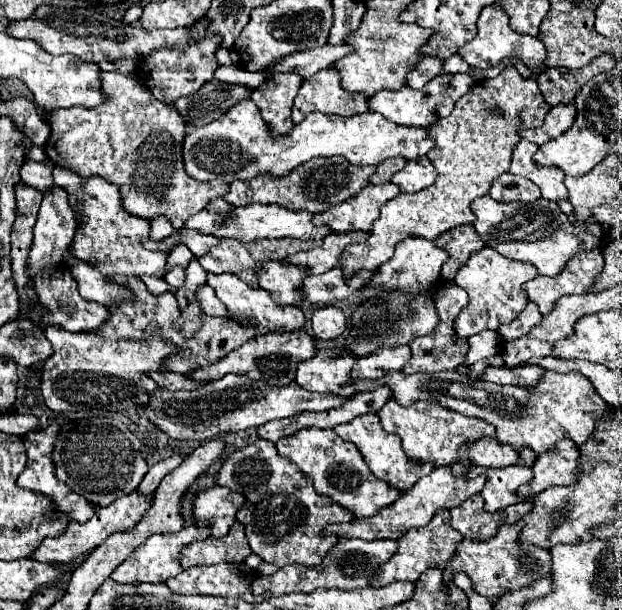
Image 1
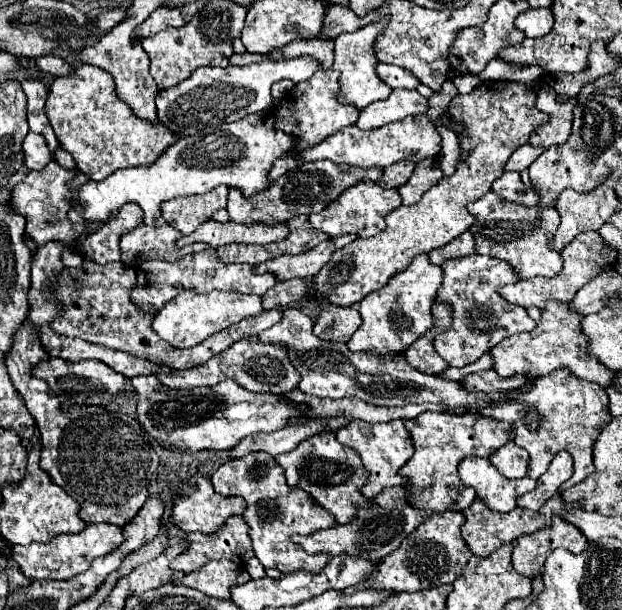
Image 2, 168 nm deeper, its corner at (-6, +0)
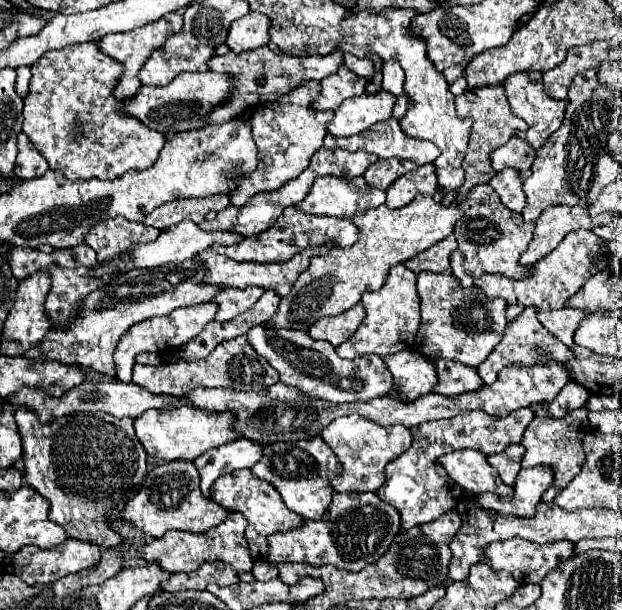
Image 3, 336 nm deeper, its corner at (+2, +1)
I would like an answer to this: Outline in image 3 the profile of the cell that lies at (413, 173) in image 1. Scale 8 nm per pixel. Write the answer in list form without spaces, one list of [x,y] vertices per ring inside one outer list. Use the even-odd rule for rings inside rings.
[[[423,164],[413,172],[395,180],[391,188],[387,188],[387,206],[401,208],[407,206],[417,194],[435,194],[437,192],[437,174],[433,164]]]

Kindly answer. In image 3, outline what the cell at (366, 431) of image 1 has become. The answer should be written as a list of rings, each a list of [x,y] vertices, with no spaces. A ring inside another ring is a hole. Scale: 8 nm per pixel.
[[[357,414],[337,418],[327,428],[323,428],[321,438],[331,446],[337,454],[339,462],[343,464],[343,474],[333,480],[335,492],[377,492],[379,486],[385,482],[385,464],[403,454],[411,446],[411,432],[409,428],[395,424],[395,426],[381,426],[371,420],[365,420]]]

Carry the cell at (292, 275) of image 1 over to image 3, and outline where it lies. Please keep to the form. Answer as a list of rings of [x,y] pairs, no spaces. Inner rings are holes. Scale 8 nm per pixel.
[[[189,258],[181,264],[165,264],[161,268],[135,268],[133,272],[125,272],[119,278],[111,280],[105,288],[91,292],[81,306],[81,316],[71,324],[67,332],[49,330],[45,340],[37,348],[25,352],[27,358],[43,358],[43,360],[59,360],[63,364],[79,364],[85,368],[99,370],[101,374],[115,376],[113,352],[123,332],[127,332],[133,324],[143,322],[155,316],[167,316],[177,308],[195,306],[201,302],[211,302],[213,294],[225,288],[213,288],[213,284],[201,284],[201,268],[197,268],[197,260]],[[179,270],[183,272],[183,280],[179,284],[167,282],[167,274]]]

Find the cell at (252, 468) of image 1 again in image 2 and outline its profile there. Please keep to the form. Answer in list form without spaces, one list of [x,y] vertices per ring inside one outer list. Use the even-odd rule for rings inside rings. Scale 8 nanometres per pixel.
[[[251,453],[241,461],[227,461],[213,473],[211,481],[219,495],[239,495],[245,499],[247,509],[243,513],[243,519],[251,527],[249,537],[253,541],[253,551],[263,567],[275,567],[281,573],[319,573],[327,565],[329,557],[309,557],[303,549],[297,549],[297,545],[293,545],[289,537],[309,535],[317,529],[333,527],[333,515],[317,507],[317,503],[307,493],[301,493],[299,489],[289,489],[289,485],[285,485],[285,475],[281,473],[281,467],[275,463],[273,457],[269,457],[267,453]]]

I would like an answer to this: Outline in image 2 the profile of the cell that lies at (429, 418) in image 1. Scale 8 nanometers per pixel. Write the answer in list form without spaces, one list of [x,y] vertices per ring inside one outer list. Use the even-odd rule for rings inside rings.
[[[423,413],[417,421],[403,421],[409,429],[415,445],[415,455],[399,469],[401,477],[407,479],[409,497],[407,503],[433,511],[463,511],[473,499],[473,489],[465,487],[457,475],[457,465],[467,455],[489,457],[501,445],[515,439],[515,427],[507,421],[495,421],[493,417],[481,417],[479,413]]]

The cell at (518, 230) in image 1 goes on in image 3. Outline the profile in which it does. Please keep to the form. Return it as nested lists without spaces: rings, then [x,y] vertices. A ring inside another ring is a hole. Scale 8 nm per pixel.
[[[479,184],[459,202],[459,208],[463,210],[463,218],[455,224],[455,238],[459,242],[459,248],[451,254],[451,270],[461,280],[461,286],[473,286],[477,278],[483,274],[503,274],[513,280],[521,280],[529,274],[533,274],[535,266],[523,266],[519,262],[519,256],[525,252],[535,222],[525,222],[521,214],[509,212],[499,200],[499,196],[493,192],[489,184]]]

